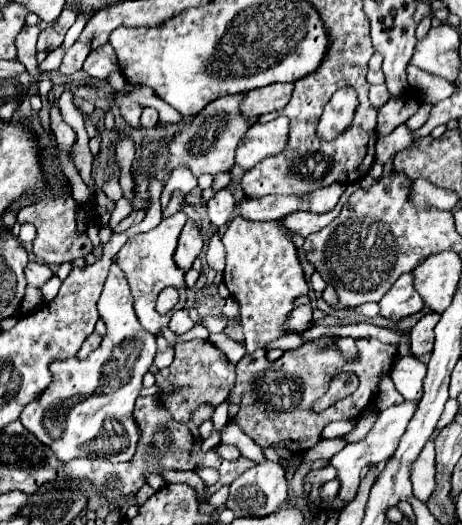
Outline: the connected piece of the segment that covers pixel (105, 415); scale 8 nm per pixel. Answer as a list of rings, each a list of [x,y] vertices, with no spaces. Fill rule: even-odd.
[[[110,269],[104,291],[98,299],[98,313],[108,327],[100,347],[88,359],[66,359],[50,365],[50,387],[24,407],[20,421],[48,445],[60,461],[76,457],[130,461],[138,443],[138,425],[134,421],[134,401],[142,389],[142,377],[148,373],[156,355],[156,335],[146,333],[132,309],[132,293],[120,269]]]

